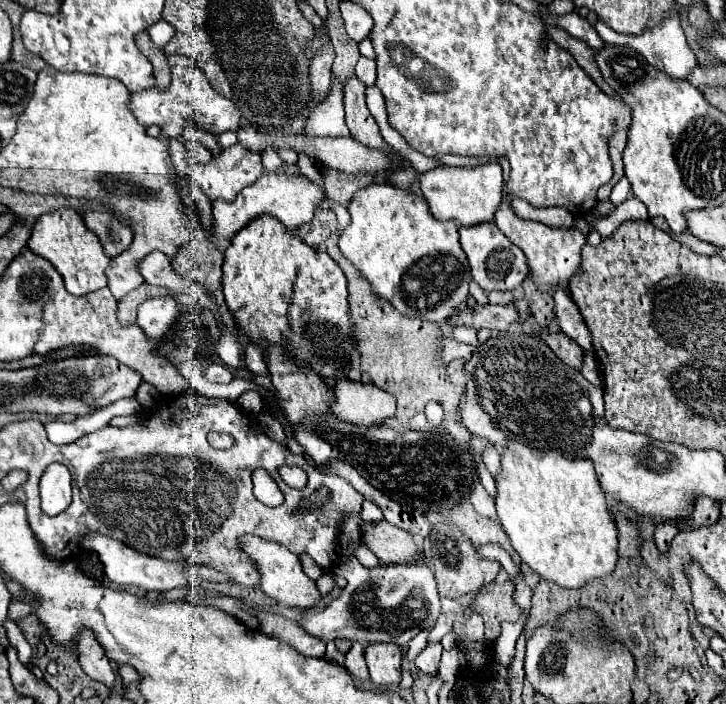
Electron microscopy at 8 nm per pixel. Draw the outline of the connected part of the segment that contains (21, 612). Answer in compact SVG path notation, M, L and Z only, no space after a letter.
M12 601L10 609L8 609L8 617L14 619L14 621L18 621L18 619L30 615L30 611L32 611L30 603L26 603L26 601Z

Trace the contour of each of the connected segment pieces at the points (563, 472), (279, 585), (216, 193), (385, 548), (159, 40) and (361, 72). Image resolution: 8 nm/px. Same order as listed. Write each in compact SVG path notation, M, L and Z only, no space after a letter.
M512 441L502 449L500 465L502 469L496 477L496 513L512 547L524 563L542 577L568 589L578 589L590 579L614 571L618 559L618 529L590 459L570 459L558 451L540 451Z
M244 535L240 541L242 541L242 549L258 565L260 587L266 595L270 595L274 601L278 601L284 607L300 607L300 609L308 609L320 601L322 595L316 589L316 583L312 579L308 579L308 575L302 571L300 559L292 551L288 551L280 543L264 541L254 535Z
M240 143L232 145L230 149L224 149L218 157L212 157L212 161L206 163L206 167L200 167L200 165L190 165L188 169L188 175L192 184L198 185L200 191L210 199L210 201L216 201L216 199L222 199L222 201L234 201L236 195L252 185L258 175L262 175L262 159L260 159L260 153L250 153L246 151L244 147L240 147Z
M382 519L380 523L364 525L362 541L386 565L412 563L420 557L420 547L416 539L408 531L388 523L386 519Z
M160 19L158 23L154 23L154 25L150 25L150 29L146 29L148 31L148 35L150 35L150 39L156 43L156 47L158 49L164 49L164 45L172 39L172 35L174 35L174 27L170 25L170 23L166 23L164 19Z
M360 57L356 63L356 75L364 79L364 83L370 87L376 81L376 61L368 57Z

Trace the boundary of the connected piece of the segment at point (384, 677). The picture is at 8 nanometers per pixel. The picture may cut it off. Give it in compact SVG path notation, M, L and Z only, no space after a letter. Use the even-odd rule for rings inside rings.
M370 643L364 649L364 657L370 677L378 687L400 683L402 649L396 643Z

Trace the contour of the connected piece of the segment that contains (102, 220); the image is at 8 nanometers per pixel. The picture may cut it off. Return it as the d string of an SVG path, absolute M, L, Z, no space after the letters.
M86 211L82 217L86 227L98 235L100 245L110 259L118 257L132 245L134 231L120 217L102 211Z

